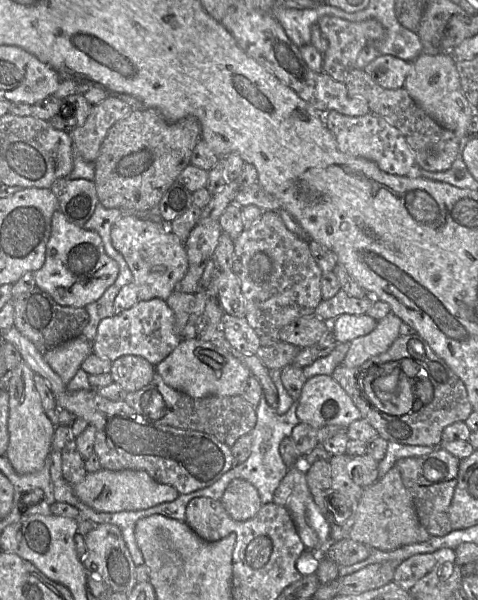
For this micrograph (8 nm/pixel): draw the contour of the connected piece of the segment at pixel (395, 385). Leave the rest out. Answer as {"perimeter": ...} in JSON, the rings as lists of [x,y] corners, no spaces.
{"perimeter":[[[399,363],[397,367],[388,368],[375,368],[377,370],[387,370],[387,374],[379,375],[375,378],[373,389],[376,393],[376,399],[381,403],[381,411],[392,416],[402,416],[409,414],[413,411],[413,404],[416,397],[413,393],[413,380],[408,378],[404,371],[400,368]]]}

